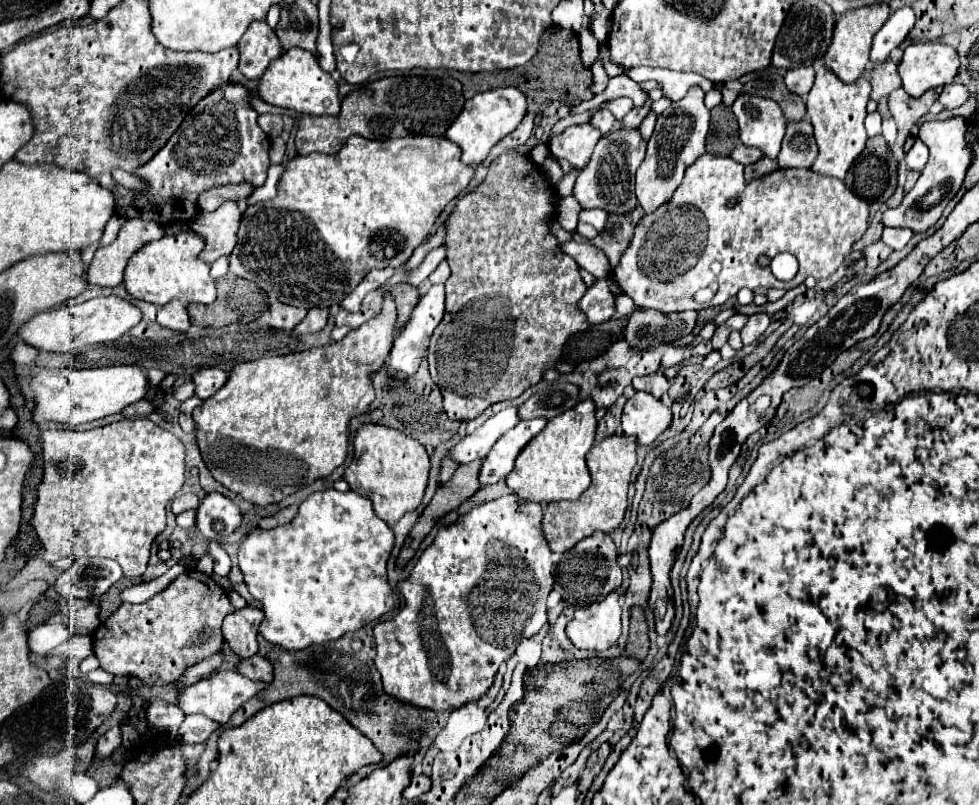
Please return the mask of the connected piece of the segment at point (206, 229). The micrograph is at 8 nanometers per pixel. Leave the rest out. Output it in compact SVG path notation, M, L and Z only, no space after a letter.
M227 201L211 213L201 213L189 225L195 233L205 237L205 249L201 253L203 261L217 261L223 255L229 255L237 245L237 231L241 223L241 209L237 203Z

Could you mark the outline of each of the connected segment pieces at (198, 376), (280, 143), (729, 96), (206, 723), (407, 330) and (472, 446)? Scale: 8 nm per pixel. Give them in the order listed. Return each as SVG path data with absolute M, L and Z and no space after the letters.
M205 367L205 369L197 371L193 375L193 379L197 383L197 397L209 399L211 395L215 395L227 383L227 377L229 375L219 367Z
M275 137L271 140L271 146L269 149L269 159L271 164L281 164L286 151L286 143L280 137Z
M727 81L721 85L721 95L725 105L733 105L733 101L743 93L743 85L739 81Z
M189 715L179 727L179 741L181 743L205 743L209 735L219 729L217 721L211 721L201 715Z
M433 285L417 303L417 307L413 309L413 315L409 319L409 323L403 327L403 331L399 331L399 335L395 337L393 349L389 353L389 361L387 361L387 369L391 373L391 377L395 379L407 379L411 375L417 373L421 359L427 353L427 345L429 345L429 337L433 335L433 329L441 323L445 313L445 287L443 285Z
M507 407L507 409L499 411L497 415L493 415L475 433L467 435L465 439L461 439L449 451L449 455L459 463L471 463L475 459L481 459L491 451L491 447L497 443L497 439L503 433L507 433L509 429L513 429L519 421L521 421L519 419L519 409L517 407Z

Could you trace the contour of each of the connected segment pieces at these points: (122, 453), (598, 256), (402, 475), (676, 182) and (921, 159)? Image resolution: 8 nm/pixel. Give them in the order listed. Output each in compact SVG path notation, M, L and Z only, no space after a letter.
M147 417L121 419L121 421L115 421L111 425L89 429L89 431L77 431L77 429L43 431L43 461L45 461L45 475L43 475L43 481L41 481L39 489L37 489L39 493L37 493L37 503L35 503L35 515L33 515L33 521L31 521L37 535L39 535L39 539L41 539L41 543L43 543L43 549L45 549L41 559L45 563L53 563L51 565L55 567L55 561L67 559L67 557L73 557L73 561L75 561L76 557L93 557L93 555L111 557L121 565L125 577L141 577L145 573L145 569L147 569L151 545L153 545L155 537L165 529L167 503L169 503L169 499L173 499L177 495L177 491L183 487L183 481L185 481L185 447L183 447L183 443L173 433L169 433L163 427L155 425Z
M569 241L563 245L563 251L571 257L575 257L575 261L579 261L579 265L589 271L593 277L605 277L609 271L611 271L611 265L607 261L607 255L591 245L591 243L583 243L583 245L577 245L575 241Z
M365 423L355 435L355 457L345 471L345 481L351 483L351 491L369 497L379 519L393 525L407 511L415 511L425 495L431 463L425 447L407 437L405 433L383 427L377 423Z
M693 85L683 99L675 101L667 111L657 117L655 131L647 143L647 157L635 173L635 195L645 213L653 213L659 205L667 203L675 189L681 185L685 169L705 153L709 109L705 107L703 99L705 91Z
M917 139L915 143L913 143L913 147L909 149L909 153L905 155L905 161L907 161L907 165L911 167L911 169L917 169L917 171L921 171L923 167L925 167L925 163L927 163L927 147Z

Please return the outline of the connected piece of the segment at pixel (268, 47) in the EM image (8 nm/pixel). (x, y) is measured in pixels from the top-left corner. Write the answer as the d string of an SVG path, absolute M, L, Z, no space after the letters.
M255 23L249 25L247 33L239 41L239 71L247 79L259 81L263 71L271 61L275 61L281 51L279 51L279 39L277 35L267 27L267 23Z

